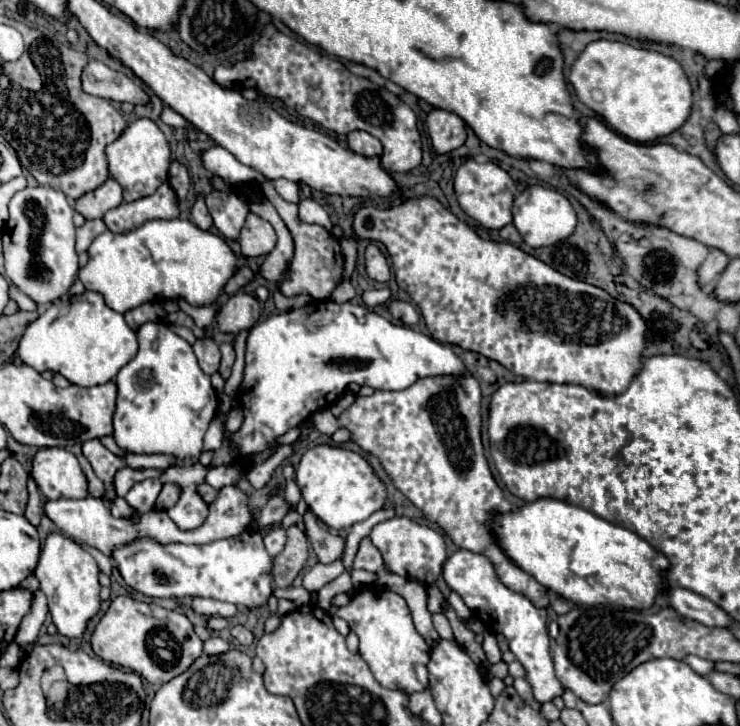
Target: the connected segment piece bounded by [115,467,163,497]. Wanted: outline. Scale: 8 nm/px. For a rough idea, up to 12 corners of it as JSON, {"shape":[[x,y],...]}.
{"shape":[[123,467],[115,475],[117,495],[123,497],[135,483],[159,477],[163,471],[135,471]]}

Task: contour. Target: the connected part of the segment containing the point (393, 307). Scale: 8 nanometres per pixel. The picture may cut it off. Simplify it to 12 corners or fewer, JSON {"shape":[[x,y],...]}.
{"shape":[[391,301],[389,313],[393,319],[415,325],[419,313],[411,303]]}

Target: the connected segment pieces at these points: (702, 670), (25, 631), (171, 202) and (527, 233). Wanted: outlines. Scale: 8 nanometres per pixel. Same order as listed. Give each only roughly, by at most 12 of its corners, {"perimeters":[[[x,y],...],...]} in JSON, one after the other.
{"perimeters":[[[685,657],[685,661],[695,673],[707,677],[715,671],[713,661],[697,657]],[[33,593],[33,609],[23,617],[15,643],[35,643],[45,617],[47,599]],[[169,183],[153,195],[105,213],[113,233],[151,219],[177,219],[179,199]],[[527,185],[513,201],[513,225],[527,245],[547,247],[575,231],[571,201]]]}

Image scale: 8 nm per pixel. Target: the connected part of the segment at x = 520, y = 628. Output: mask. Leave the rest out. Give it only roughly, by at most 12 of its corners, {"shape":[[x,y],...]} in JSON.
{"shape":[[457,549],[447,585],[525,669],[537,703],[563,695],[547,611],[499,583],[485,555]]}

